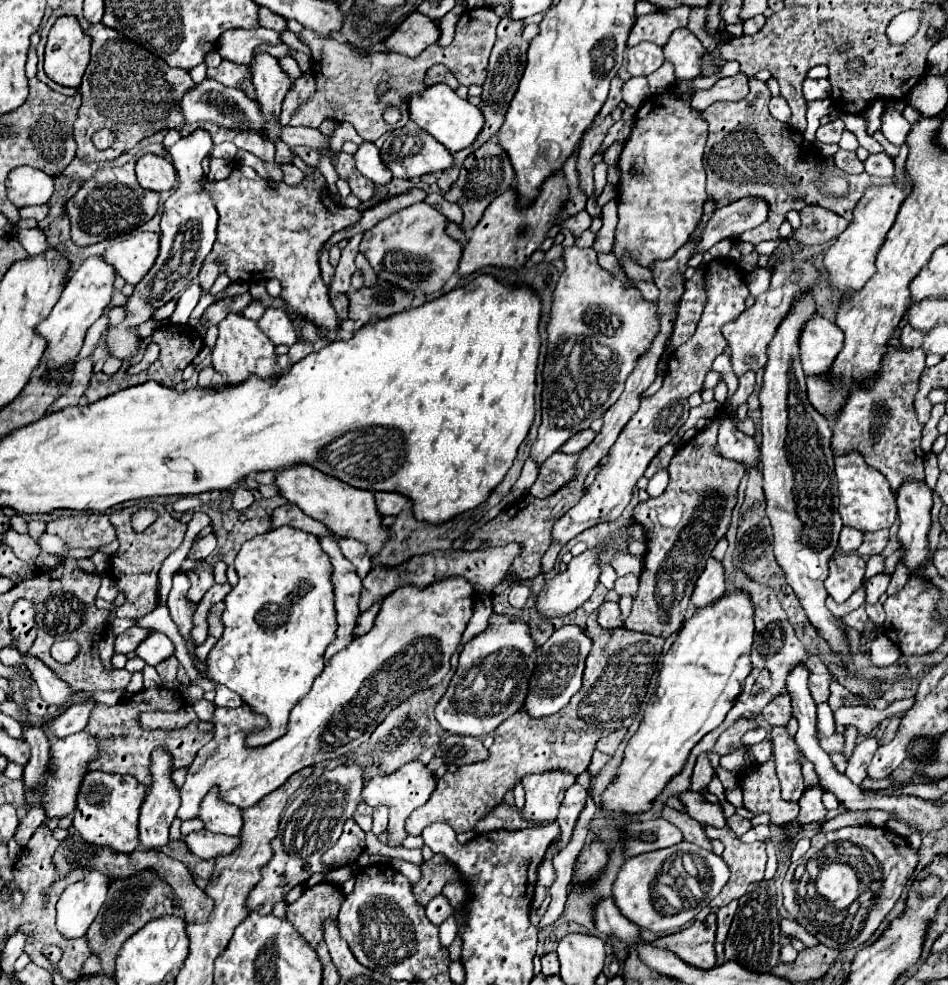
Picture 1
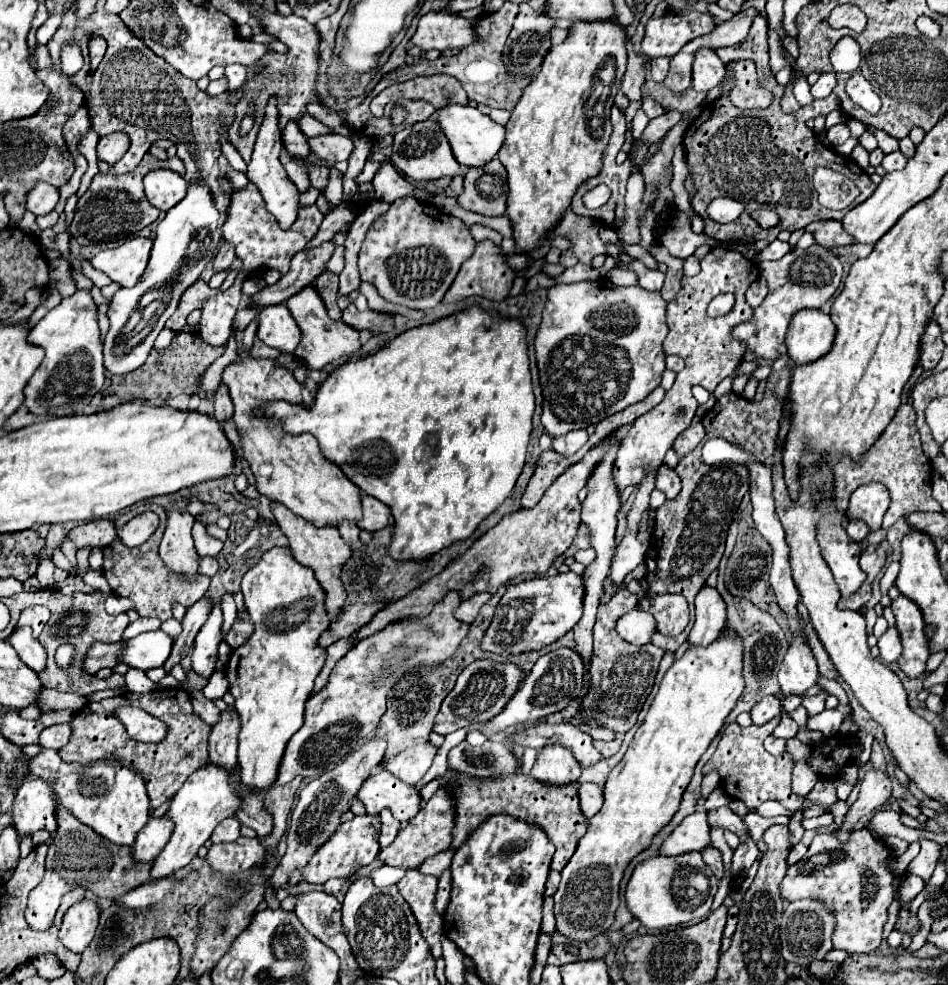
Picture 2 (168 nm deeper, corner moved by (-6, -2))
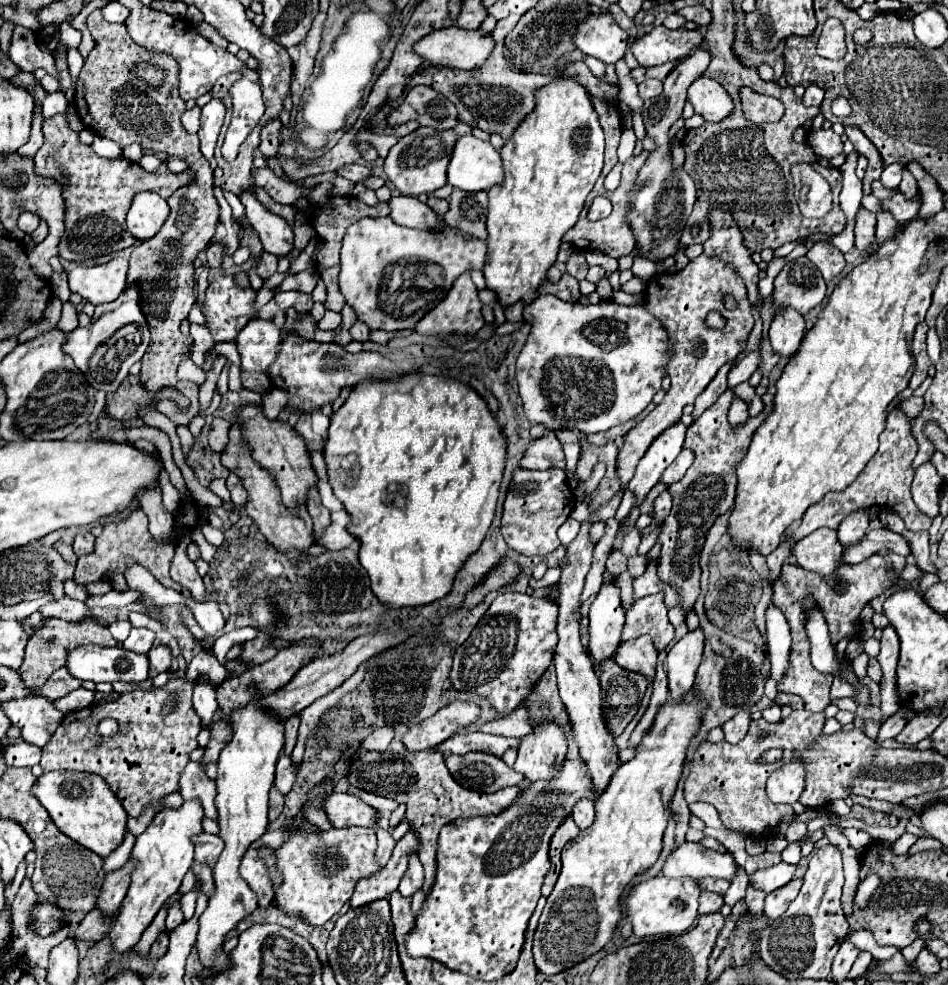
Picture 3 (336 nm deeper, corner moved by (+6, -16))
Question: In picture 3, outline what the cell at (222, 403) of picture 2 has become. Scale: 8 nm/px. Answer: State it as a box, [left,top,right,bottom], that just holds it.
[209,418,229,452]

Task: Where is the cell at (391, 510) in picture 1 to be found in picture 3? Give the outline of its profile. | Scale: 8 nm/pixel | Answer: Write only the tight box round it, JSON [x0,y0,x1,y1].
[313,510,355,550]

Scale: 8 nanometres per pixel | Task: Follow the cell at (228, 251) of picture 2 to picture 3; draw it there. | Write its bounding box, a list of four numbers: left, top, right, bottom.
[207,242,223,270]

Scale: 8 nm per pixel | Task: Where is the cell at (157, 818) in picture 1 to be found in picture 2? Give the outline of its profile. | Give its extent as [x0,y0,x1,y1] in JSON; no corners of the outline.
[133,816,171,862]

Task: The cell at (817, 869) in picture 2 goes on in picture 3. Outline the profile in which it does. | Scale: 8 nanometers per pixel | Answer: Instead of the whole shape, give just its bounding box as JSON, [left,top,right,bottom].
[763,880,801,920]

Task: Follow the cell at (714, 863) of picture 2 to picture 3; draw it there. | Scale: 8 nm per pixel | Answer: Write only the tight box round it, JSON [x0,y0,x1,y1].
[699,892,723,914]

